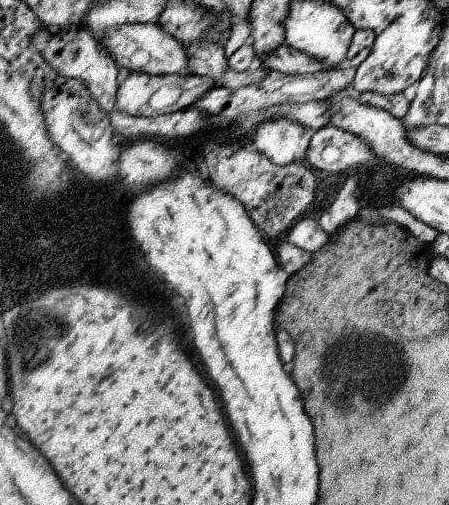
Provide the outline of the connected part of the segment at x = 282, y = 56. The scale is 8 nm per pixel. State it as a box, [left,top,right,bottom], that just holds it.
[259,44,332,74]

